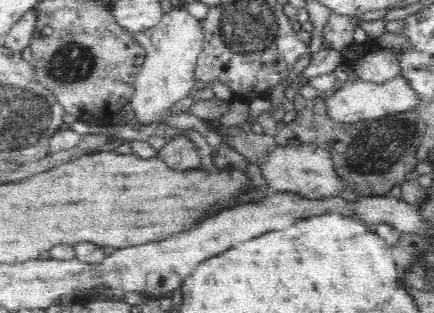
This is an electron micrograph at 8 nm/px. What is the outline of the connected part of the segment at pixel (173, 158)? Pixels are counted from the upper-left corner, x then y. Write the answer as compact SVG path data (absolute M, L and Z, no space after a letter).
M174 134L172 140L164 146L159 155L170 167L193 168L201 165L202 154L200 154L196 142L186 134Z

